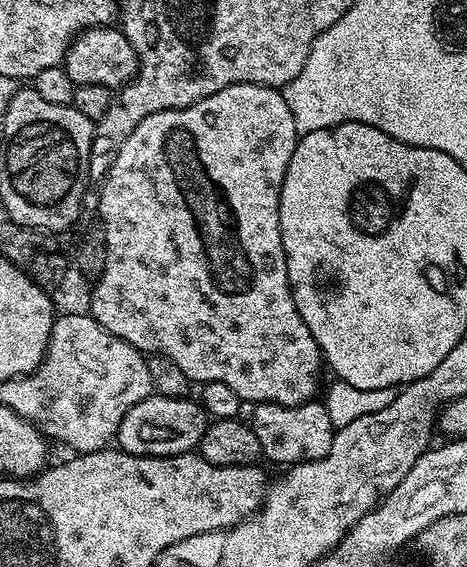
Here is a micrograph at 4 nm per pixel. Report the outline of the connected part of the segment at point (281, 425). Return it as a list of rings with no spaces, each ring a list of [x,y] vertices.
[[[312,401],[300,407],[286,407],[276,403],[256,403],[249,416],[253,433],[257,433],[257,441],[261,441],[262,458],[272,459],[282,465],[308,463],[314,459],[325,457],[333,445],[333,437],[337,428],[329,419],[329,413],[322,402]]]

